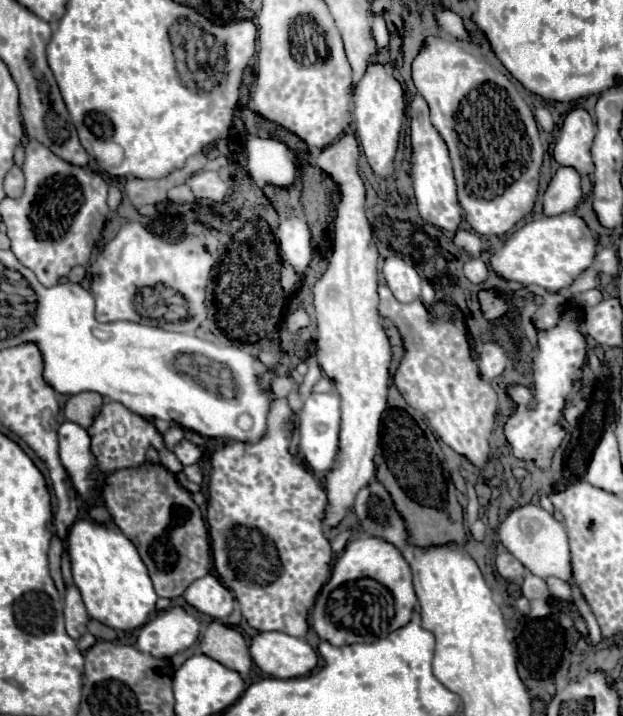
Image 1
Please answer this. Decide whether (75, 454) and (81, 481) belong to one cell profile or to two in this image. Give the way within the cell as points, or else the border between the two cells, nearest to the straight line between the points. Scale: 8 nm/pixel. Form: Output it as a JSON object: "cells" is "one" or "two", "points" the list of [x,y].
{"cells":"one","points":[[76,468]]}

